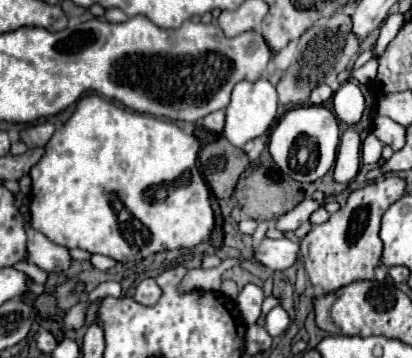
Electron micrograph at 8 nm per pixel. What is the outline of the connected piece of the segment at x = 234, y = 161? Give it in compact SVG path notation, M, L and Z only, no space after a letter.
M225 138L207 144L199 154L201 170L217 198L229 200L239 182L239 176L247 168L247 156L241 148L235 148Z

